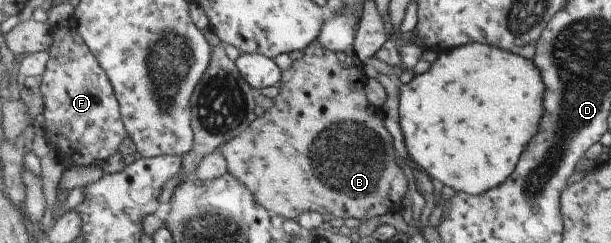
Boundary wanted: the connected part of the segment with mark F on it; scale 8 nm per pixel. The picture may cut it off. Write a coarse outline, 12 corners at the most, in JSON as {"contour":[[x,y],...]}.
{"contour":[[73,23],[41,84],[65,167],[128,136],[116,90]]}

